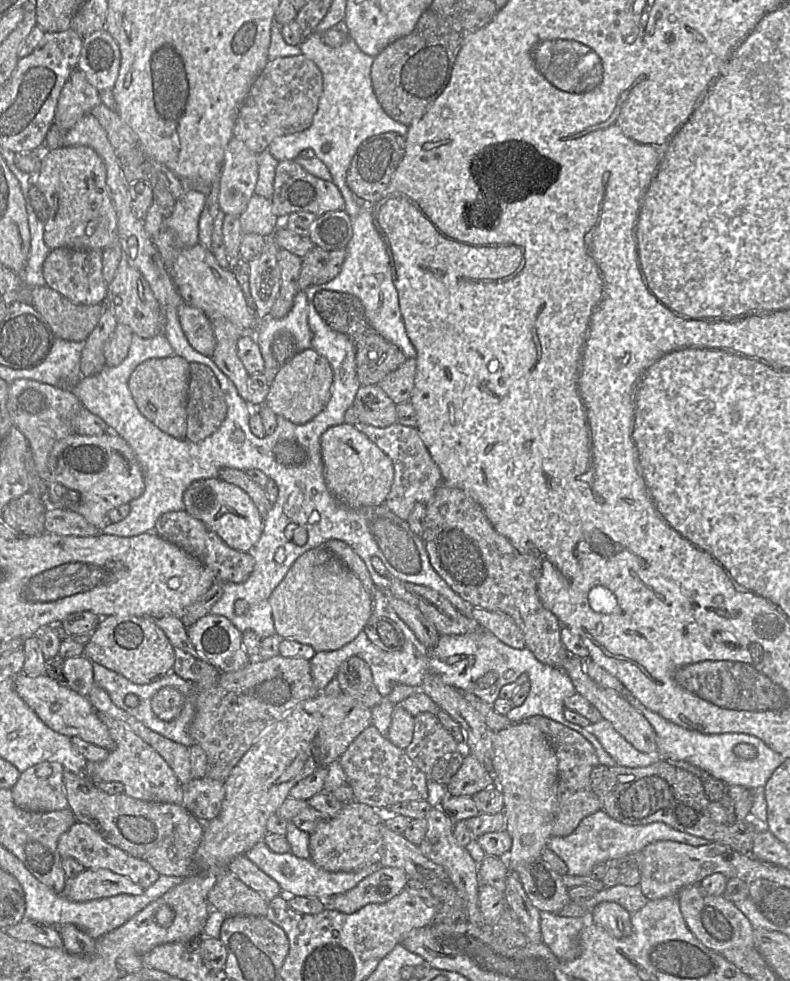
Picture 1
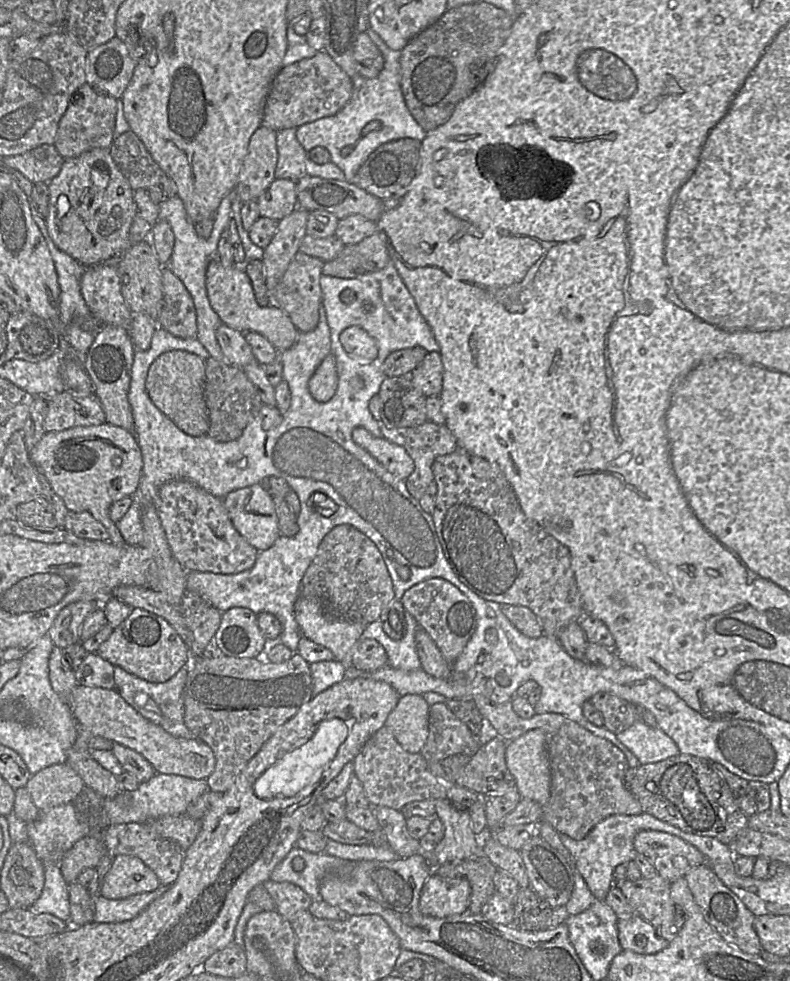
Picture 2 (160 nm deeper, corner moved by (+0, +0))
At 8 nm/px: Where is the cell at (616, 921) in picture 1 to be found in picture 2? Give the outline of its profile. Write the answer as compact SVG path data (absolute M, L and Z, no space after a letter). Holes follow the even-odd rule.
M639 915L617 922L618 939L623 950L638 954L656 954L666 948L669 942L660 937L655 927Z

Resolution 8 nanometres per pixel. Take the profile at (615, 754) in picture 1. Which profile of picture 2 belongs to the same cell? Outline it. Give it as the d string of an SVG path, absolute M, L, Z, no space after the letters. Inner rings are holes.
M640 720L616 736L640 764L656 763L680 754L677 744L664 731Z

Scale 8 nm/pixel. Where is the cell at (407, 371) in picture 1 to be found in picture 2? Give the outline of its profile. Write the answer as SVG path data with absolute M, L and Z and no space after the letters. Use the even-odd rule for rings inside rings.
M428 352L427 355L424 357L423 361L419 364L419 366L409 375L404 375L404 376L410 376L412 379L412 382L414 386L419 389L423 395L426 397L431 397L431 396L439 396L442 390L442 385L443 385L443 363L441 359L441 355L439 352Z

